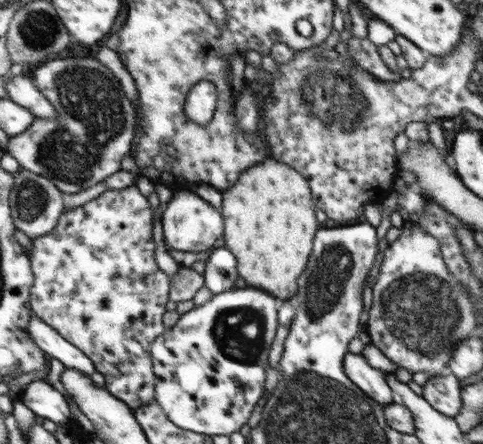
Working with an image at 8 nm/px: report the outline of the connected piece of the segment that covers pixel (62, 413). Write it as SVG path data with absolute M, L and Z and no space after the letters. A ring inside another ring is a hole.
M36 378L25 387L26 390L19 395L18 399L35 411L36 415L52 420L57 425L64 424L72 416L66 396L46 380Z

